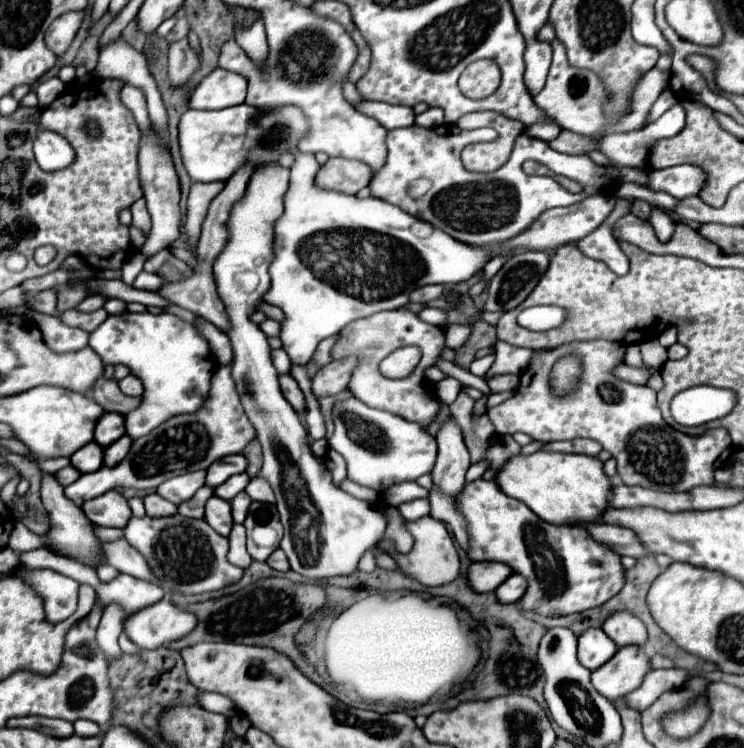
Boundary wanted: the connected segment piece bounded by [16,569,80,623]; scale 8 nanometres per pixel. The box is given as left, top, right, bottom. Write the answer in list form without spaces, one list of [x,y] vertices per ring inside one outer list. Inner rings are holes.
[[[26,569],[16,571],[24,583],[28,583],[34,593],[38,593],[44,601],[46,619],[50,623],[60,623],[68,619],[76,609],[76,595],[78,595],[78,581],[56,573],[52,569]]]

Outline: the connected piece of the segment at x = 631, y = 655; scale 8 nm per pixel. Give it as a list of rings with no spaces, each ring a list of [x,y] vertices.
[[[622,647],[614,655],[614,659],[592,673],[592,685],[608,701],[614,701],[638,689],[642,683],[642,675],[646,675],[648,669],[650,663],[642,649]]]

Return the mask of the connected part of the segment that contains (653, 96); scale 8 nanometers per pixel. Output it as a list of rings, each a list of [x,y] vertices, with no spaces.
[[[554,39],[552,41],[552,47],[554,47],[554,59],[552,59],[552,65],[550,65],[550,71],[548,71],[548,77],[546,77],[546,85],[544,89],[534,97],[536,105],[542,107],[552,123],[550,125],[534,125],[534,127],[526,127],[526,135],[530,137],[536,137],[536,139],[542,139],[542,141],[552,141],[558,137],[560,133],[560,127],[562,129],[568,129],[568,131],[574,131],[574,133],[580,133],[580,135],[596,135],[596,133],[628,133],[628,131],[638,131],[638,129],[644,129],[646,127],[646,119],[650,115],[650,107],[654,105],[654,101],[658,99],[658,95],[661,93],[660,83],[668,82],[670,77],[670,71],[658,71],[656,67],[650,69],[646,73],[646,77],[642,75],[636,85],[634,85],[634,91],[632,91],[632,107],[626,115],[622,115],[620,119],[612,119],[608,117],[606,113],[606,99],[608,99],[608,93],[606,93],[606,87],[604,83],[600,81],[600,77],[588,69],[578,69],[578,67],[572,67],[566,59],[566,47]]]

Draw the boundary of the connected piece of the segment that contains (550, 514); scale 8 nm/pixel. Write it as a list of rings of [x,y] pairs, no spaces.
[[[536,451],[532,455],[516,455],[512,457],[496,475],[502,491],[514,499],[526,503],[540,519],[564,525],[564,523],[594,523],[602,519],[602,513],[608,509],[608,499],[612,493],[612,481],[602,469],[602,461],[592,455],[566,455],[566,453],[544,453]]]

